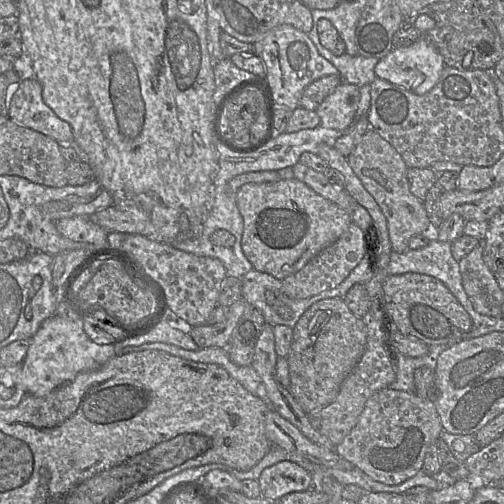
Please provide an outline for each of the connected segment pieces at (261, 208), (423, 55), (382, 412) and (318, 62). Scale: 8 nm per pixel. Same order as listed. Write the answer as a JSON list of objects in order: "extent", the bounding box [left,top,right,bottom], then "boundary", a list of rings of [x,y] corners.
[{"extent":[236,178,353,281],"boundary":[[[296,178],[244,184],[236,192],[236,204],[243,218],[244,255],[255,270],[281,281],[335,242],[353,222],[350,213]]]},{"extent":[375,39,445,95],"boundary":[[[420,39],[407,47],[393,48],[380,58],[375,75],[417,95],[429,92],[445,67],[442,55],[427,40]]]},{"extent":[333,388,443,485],"boundary":[[[384,388],[367,400],[356,425],[333,450],[373,480],[397,485],[422,469],[428,448],[436,444],[443,430],[433,401]]]},{"extent":[253,25,339,111],"boundary":[[[290,25],[270,30],[253,47],[254,54],[264,63],[274,104],[291,111],[299,107],[302,93],[309,84],[324,76],[339,75],[337,68],[318,53],[308,35]]]}]

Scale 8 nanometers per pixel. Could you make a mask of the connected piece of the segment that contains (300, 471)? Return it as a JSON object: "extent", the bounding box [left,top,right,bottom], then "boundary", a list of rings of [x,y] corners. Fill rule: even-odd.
{"extent":[259,461,314,502],"boundary":[[[280,461],[265,468],[259,483],[261,496],[277,502],[282,496],[292,492],[306,491],[314,486],[314,476],[295,462]]]}

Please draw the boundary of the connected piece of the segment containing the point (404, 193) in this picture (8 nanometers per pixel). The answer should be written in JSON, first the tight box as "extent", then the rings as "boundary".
{"extent":[346,128,431,253],"boundary":[[[369,128],[346,158],[386,218],[392,251],[398,253],[407,251],[409,240],[413,235],[431,231],[431,222],[423,202],[410,191],[408,166],[396,149],[379,133]]]}

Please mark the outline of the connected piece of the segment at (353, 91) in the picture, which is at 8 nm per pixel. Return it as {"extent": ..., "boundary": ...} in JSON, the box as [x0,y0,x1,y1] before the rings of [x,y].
{"extent":[319,82,359,132],"boundary":[[[341,82],[319,105],[320,125],[345,132],[357,118],[359,87]]]}

